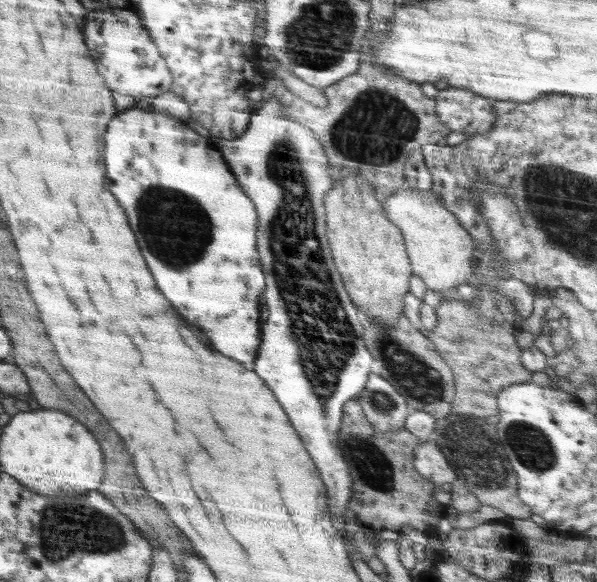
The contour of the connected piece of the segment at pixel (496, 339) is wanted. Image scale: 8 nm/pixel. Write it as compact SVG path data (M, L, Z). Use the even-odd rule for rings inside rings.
M459 297L443 301L435 311L437 324L433 328L422 328L421 332L432 340L436 351L454 373L456 397L452 405L453 411L482 418L497 415L497 395L500 391L506 386L530 382L534 377L534 373L521 364L521 349L512 331L490 322Z

